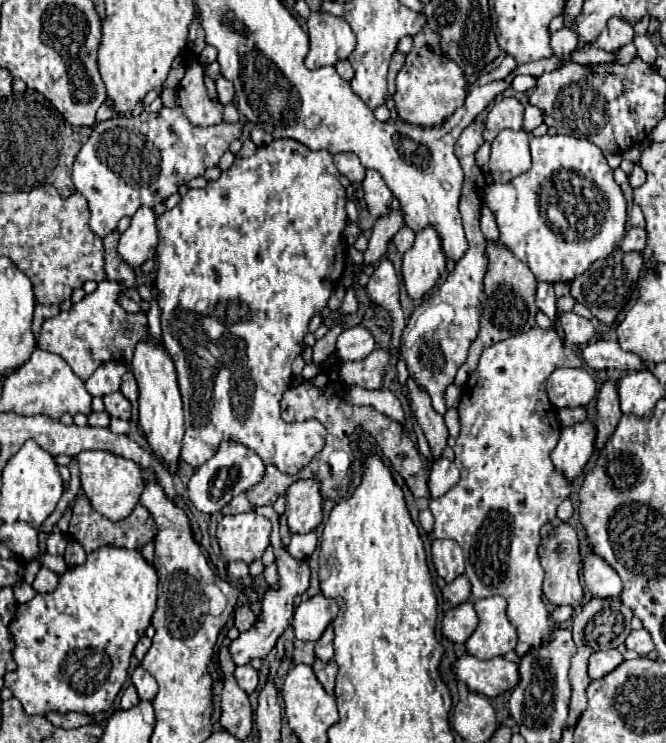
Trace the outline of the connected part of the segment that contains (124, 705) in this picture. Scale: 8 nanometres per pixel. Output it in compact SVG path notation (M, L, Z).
M127 686L123 696L121 696L121 710L129 710L133 708L135 704L139 704L139 696L137 696L137 690L135 686Z

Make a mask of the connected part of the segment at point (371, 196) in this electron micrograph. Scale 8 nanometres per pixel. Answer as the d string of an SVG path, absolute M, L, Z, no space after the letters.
M367 170L367 176L363 180L363 190L365 190L365 202L367 202L367 208L369 208L369 214L373 218L387 216L389 210L391 210L393 194L387 188L387 184L383 182L379 172Z

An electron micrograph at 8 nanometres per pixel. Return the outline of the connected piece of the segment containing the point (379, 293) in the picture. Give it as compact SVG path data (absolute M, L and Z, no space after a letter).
M383 258L377 264L377 268L371 274L365 290L367 290L367 296L371 298L371 302L383 306L393 318L391 344L397 350L397 372L399 372L399 382L403 384L403 392L405 392L405 380L409 378L405 360L401 356L401 334L405 330L405 316L403 316L403 310L401 310L401 304L399 304L399 278L395 274L391 260Z

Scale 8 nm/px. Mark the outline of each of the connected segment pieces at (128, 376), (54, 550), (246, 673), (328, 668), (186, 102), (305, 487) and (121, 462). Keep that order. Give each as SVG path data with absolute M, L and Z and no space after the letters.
M127 370L121 380L121 392L131 404L137 404L137 382L135 382L135 376L131 370Z
M53 532L47 538L47 552L53 556L63 556L67 546L67 536L63 532Z
M251 664L237 666L235 668L235 680L237 680L237 684L239 684L241 690L245 690L247 694L251 694L257 688L257 684L259 684L259 672Z
M315 660L313 670L315 670L317 680L323 684L325 692L333 696L333 688L335 688L335 676L337 676L337 664L335 664L335 662L321 662L321 660Z
M191 62L185 68L185 76L177 86L179 106L195 126L213 126L223 120L223 106L211 102L203 82L203 64Z
M315 478L297 480L289 486L287 494L287 524L291 532L305 534L317 528L323 520L323 496L321 496L321 482Z
M85 450L79 452L77 466L81 472L81 488L99 514L117 522L133 512L143 488L143 470L139 464L107 450Z

